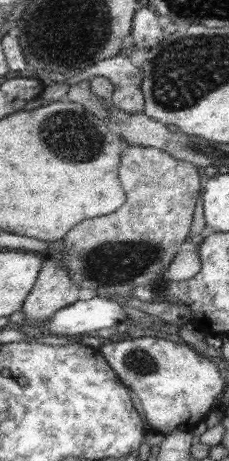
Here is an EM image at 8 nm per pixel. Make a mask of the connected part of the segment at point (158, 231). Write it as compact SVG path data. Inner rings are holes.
M124 144L120 171L121 185L128 197L122 208L106 217L82 221L70 237L64 237L62 247L58 249L62 259L52 259L64 266L69 271L69 277L82 289L92 289L100 297L117 300L133 295L136 287L156 286L155 281L160 280L175 259L180 243L190 235L196 197L200 191L200 175L194 169L194 163L179 160L153 146Z

